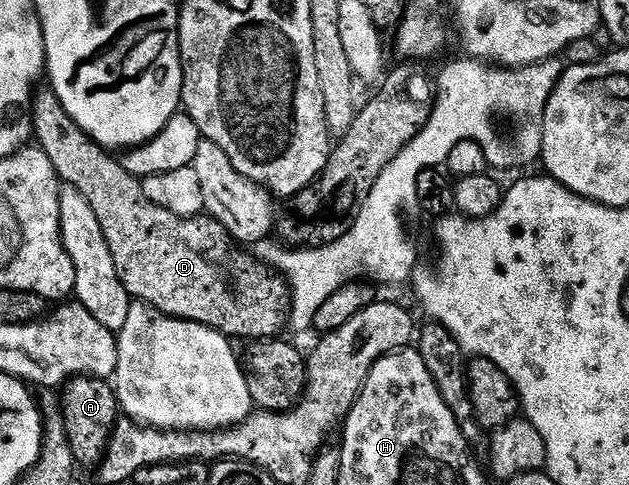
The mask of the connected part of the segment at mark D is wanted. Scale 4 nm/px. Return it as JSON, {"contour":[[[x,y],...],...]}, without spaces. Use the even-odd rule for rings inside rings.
{"contour":[[[41,88],[35,94],[30,106],[30,116],[35,144],[44,152],[46,159],[54,163],[56,176],[67,188],[77,189],[84,196],[84,201],[90,203],[90,211],[98,215],[102,235],[106,237],[110,255],[114,255],[118,279],[122,279],[129,297],[165,313],[167,317],[177,317],[183,321],[193,321],[217,329],[229,339],[272,339],[279,334],[276,332],[283,325],[289,324],[290,289],[285,278],[269,271],[263,264],[255,265],[244,253],[232,253],[234,242],[222,223],[209,215],[179,217],[150,203],[140,186],[141,178],[130,175],[130,171],[124,169],[123,160],[116,158],[115,161],[112,158],[115,156],[109,150],[88,138],[74,123],[74,119],[66,115],[51,88]],[[224,257],[228,257],[232,289],[224,282]]]}

